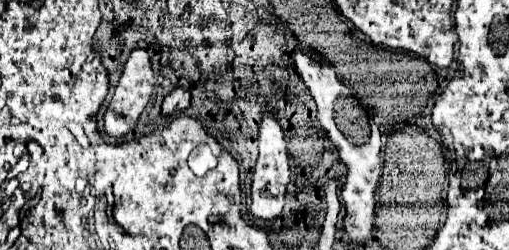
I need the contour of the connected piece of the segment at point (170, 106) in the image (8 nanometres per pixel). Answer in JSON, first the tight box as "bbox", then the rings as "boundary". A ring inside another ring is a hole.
{"bbox":[163,87,191,115],"boundary":[[[175,87],[165,99],[163,99],[163,115],[173,115],[177,111],[183,111],[189,107],[191,93],[187,89]]]}

